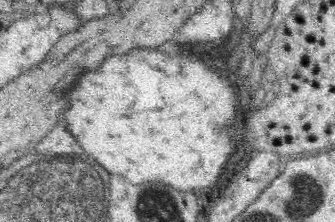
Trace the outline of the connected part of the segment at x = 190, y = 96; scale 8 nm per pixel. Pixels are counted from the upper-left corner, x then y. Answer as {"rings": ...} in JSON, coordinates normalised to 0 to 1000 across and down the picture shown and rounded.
{"rings":[[[406,216],[376,248],[340,243],[322,257],[293,311],[281,320],[251,320],[239,338],[239,356],[227,365],[227,383],[203,410],[203,491],[191,500],[191,545],[203,590],[221,608],[221,626],[245,653],[245,671],[257,689],[269,689],[269,707],[281,707],[322,779],[346,779],[346,788],[376,788],[388,806],[388,824],[442,824],[442,815],[472,815],[472,824],[496,824],[513,833],[531,860],[555,860],[555,851],[621,851],[633,842],[663,779],[663,752],[675,743],[681,707],[699,689],[693,658],[693,545],[704,536],[704,495],[710,491],[707,392],[690,369],[669,329],[639,324],[621,311],[615,293],[603,293],[597,275],[573,275],[567,257],[549,248],[499,248],[466,216]]]}

